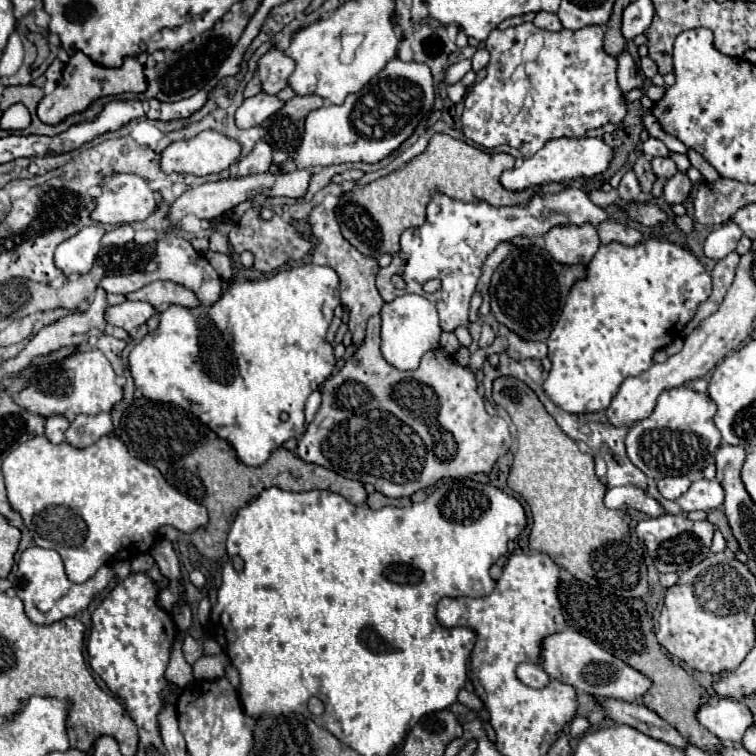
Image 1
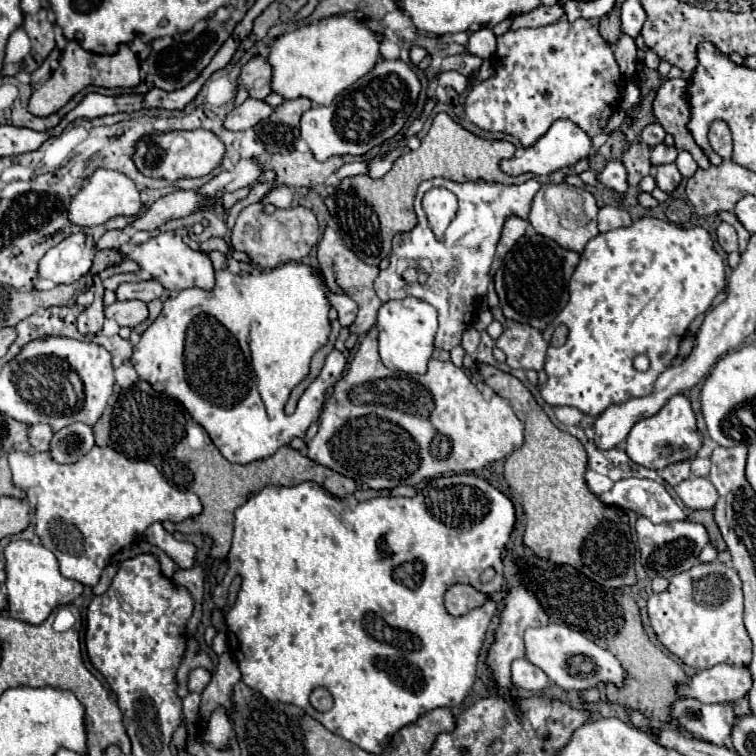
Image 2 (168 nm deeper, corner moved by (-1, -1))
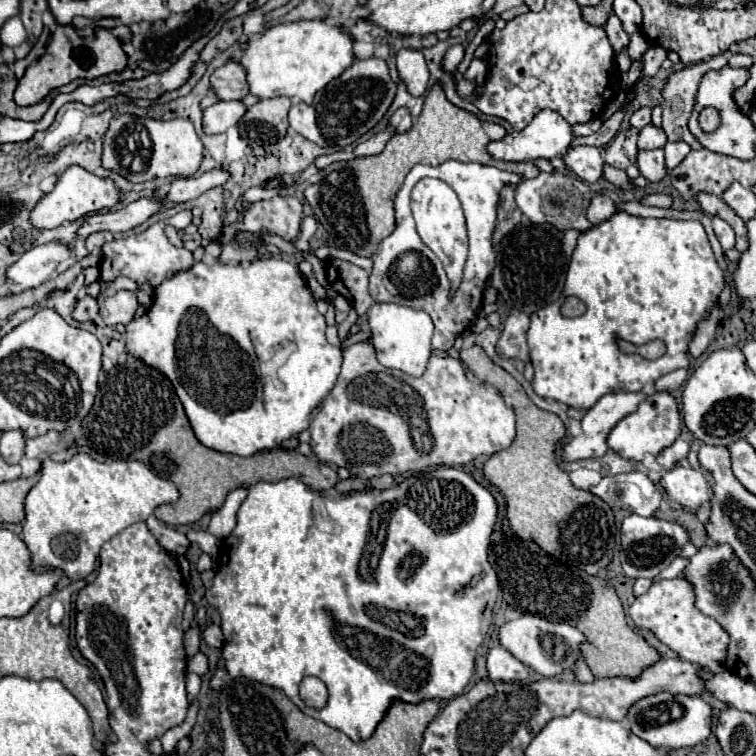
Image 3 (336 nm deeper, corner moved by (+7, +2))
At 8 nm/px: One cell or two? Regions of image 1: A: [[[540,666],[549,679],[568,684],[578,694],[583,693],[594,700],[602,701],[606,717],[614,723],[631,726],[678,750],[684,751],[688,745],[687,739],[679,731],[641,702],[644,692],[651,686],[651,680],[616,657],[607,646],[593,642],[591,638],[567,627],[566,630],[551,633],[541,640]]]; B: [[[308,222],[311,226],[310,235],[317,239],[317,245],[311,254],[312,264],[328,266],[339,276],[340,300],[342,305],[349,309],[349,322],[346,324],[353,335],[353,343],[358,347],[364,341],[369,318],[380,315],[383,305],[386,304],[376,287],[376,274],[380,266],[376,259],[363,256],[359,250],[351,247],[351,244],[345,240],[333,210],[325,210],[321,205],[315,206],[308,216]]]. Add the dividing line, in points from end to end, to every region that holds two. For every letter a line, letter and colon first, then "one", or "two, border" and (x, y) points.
A: two, border (601, 700), (612, 697), (625, 701), (635, 700), (640, 702)
B: one

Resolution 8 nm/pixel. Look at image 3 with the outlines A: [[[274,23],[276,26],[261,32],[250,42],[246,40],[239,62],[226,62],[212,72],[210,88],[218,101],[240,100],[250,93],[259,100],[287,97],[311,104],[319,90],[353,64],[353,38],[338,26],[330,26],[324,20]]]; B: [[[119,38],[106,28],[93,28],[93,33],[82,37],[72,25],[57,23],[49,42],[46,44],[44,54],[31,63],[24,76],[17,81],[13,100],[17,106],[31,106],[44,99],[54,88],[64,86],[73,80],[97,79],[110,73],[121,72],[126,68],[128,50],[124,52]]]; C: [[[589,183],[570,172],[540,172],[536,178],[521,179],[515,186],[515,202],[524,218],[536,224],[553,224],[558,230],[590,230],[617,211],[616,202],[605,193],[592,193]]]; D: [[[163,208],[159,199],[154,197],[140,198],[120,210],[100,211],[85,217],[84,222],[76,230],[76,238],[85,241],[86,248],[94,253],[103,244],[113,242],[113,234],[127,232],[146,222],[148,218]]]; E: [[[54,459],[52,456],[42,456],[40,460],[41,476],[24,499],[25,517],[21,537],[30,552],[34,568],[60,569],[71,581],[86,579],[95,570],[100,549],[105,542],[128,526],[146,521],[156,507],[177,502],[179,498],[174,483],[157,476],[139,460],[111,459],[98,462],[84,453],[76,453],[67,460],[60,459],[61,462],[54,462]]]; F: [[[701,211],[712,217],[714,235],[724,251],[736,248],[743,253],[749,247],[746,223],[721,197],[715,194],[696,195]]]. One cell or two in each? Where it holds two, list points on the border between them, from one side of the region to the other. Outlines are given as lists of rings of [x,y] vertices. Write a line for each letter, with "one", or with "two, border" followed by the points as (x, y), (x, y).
A: two, border (239, 62), (245, 72), (249, 92)
B: one
C: two, border (594, 194), (585, 209), (585, 217), (592, 225)
D: two, border (113, 233), (106, 230), (94, 231), (84, 240)
E: one
F: two, border (712, 217), (718, 215), (733, 229), (735, 247)

